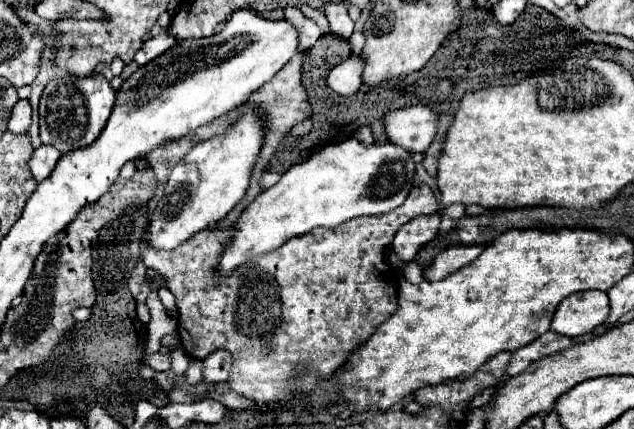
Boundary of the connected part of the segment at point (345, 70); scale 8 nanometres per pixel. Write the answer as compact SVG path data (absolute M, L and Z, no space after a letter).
M361 54L347 58L343 64L335 66L335 68L329 72L327 86L329 86L333 92L341 94L341 96L353 96L353 94L359 90L359 86L363 84L363 82L361 82L363 66L365 66L365 60L361 58Z

